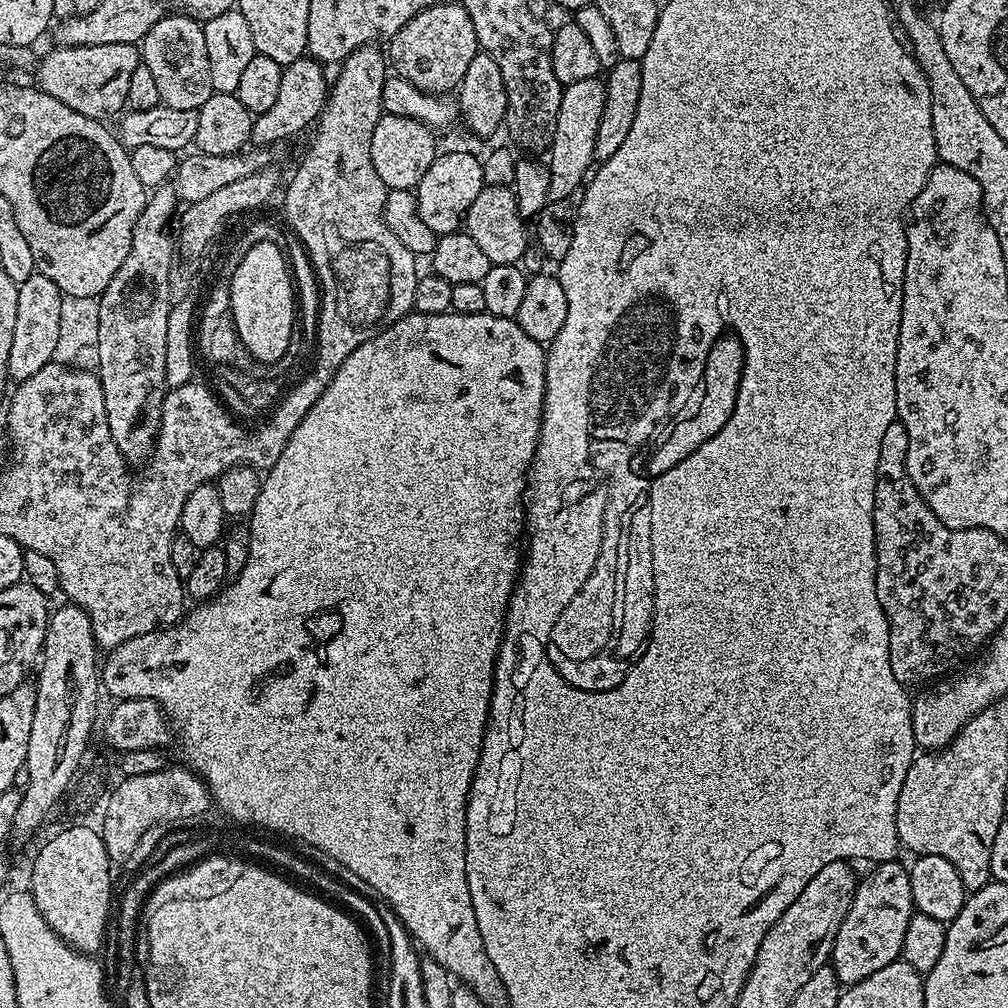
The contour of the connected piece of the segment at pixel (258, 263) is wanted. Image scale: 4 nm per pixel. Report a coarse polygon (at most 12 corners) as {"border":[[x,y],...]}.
{"border":[[281,245],[249,246],[230,272],[236,333],[279,365],[296,300]]}

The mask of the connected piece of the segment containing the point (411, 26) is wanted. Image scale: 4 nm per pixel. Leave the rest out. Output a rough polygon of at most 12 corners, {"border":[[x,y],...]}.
{"border":[[459,2],[414,14],[386,44],[395,75],[459,89],[481,46]]}

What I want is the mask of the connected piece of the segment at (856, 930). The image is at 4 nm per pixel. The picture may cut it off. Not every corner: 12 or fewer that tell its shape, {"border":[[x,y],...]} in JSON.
{"border":[[908,868],[857,883],[830,963],[844,986],[901,959],[914,914]]}

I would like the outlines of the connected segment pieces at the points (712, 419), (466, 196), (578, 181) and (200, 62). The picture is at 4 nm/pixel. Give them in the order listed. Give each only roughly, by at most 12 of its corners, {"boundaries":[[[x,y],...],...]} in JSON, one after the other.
{"boundaries":[[[720,340],[684,420],[656,452],[659,472],[724,424],[740,348]],[[441,151],[414,189],[437,237],[485,188],[481,157]],[[600,76],[565,84],[546,156],[550,200],[581,191],[606,106]],[[166,14],[140,43],[160,103],[213,94],[203,25]]]}

